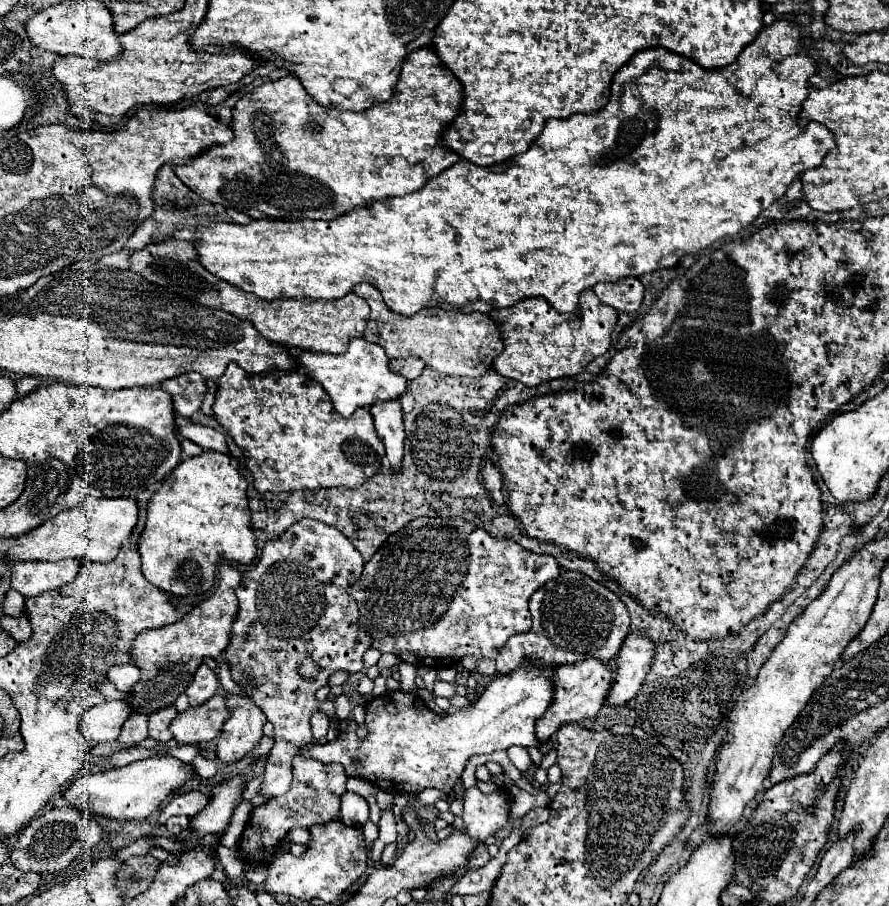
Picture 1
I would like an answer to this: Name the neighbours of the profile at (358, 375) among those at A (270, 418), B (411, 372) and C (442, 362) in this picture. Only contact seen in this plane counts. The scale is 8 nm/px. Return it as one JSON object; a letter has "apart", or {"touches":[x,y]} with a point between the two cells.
{"A":{"touches":[330,398]},"B":{"touches":[397,372]},"C":{"touches":[379,346]}}

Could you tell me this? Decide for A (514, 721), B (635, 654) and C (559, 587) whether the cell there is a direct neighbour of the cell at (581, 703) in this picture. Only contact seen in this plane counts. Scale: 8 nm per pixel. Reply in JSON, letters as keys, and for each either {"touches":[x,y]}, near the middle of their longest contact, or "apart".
{"A":{"touches":[547,709]},"B":{"touches":[610,684]},"C":{"touches":[584,660]}}

